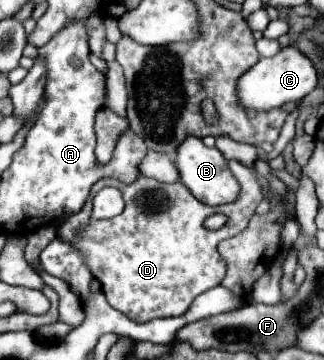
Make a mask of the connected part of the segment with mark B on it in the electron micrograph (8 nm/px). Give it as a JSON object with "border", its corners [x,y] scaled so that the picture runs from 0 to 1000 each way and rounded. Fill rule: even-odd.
{"border":[[[583,381],[559,408],[546,408],[540,425],[540,464],[552,475],[552,503],[627,564],[639,569],[682,569],[682,564],[713,564],[738,542],[738,508],[713,486],[701,464],[701,442],[664,414],[664,408],[633,408],[614,381]]]}

